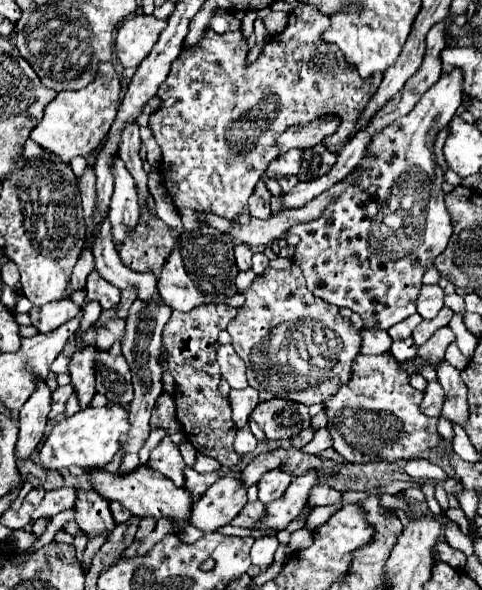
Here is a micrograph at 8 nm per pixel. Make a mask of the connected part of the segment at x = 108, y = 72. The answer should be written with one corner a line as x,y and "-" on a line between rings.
110,62
98,64
94,82
76,92
60,92
44,110
42,122
34,126
30,138
42,148
54,152
64,162
70,162
74,156
92,154
104,140
110,130
110,124
116,118
120,100
120,78

